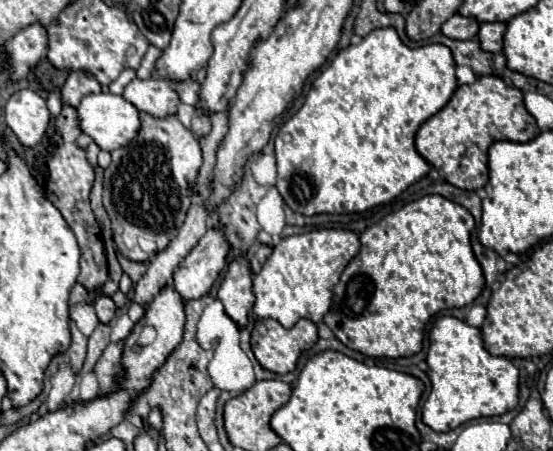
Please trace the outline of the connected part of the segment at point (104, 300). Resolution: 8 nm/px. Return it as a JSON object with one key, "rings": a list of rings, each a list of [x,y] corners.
{"rings":[[[100,295],[94,301],[94,311],[96,311],[100,323],[110,323],[114,319],[114,315],[116,315],[116,305],[114,305],[114,301],[110,297]]]}

